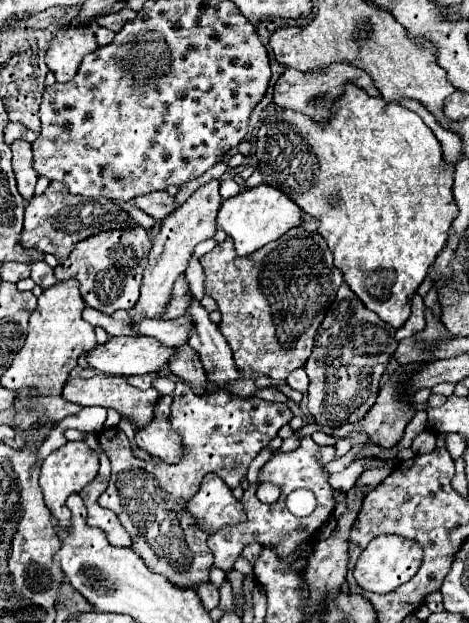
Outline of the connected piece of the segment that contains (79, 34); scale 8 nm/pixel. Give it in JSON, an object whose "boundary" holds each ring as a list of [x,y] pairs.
{"boundary":[[[68,26],[62,28],[50,44],[46,54],[46,64],[54,72],[56,82],[70,82],[80,68],[86,54],[98,48],[92,28]]]}

